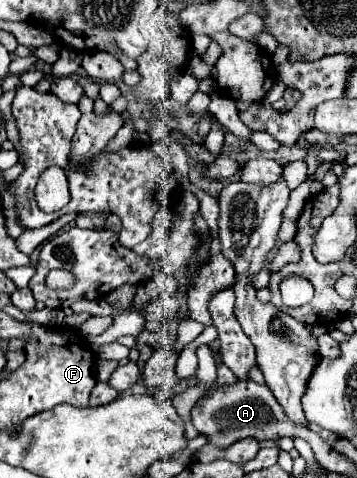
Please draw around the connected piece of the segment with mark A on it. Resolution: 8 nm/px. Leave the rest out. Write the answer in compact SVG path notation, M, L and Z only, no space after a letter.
M238 380L230 386L216 386L192 408L190 412L192 424L200 434L208 438L210 444L218 448L228 448L230 444L244 438L254 438L260 442L260 440L278 440L282 436L298 436L298 432L302 434L304 428L286 422L284 410L270 394L272 394L270 388L256 384L252 380Z

